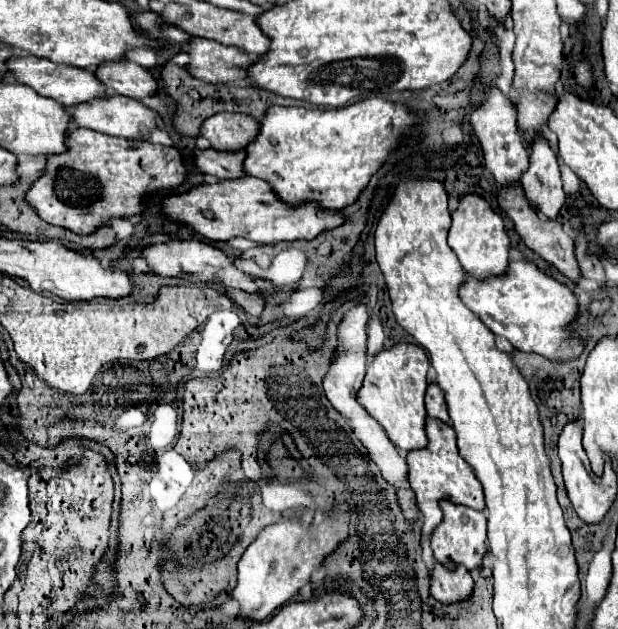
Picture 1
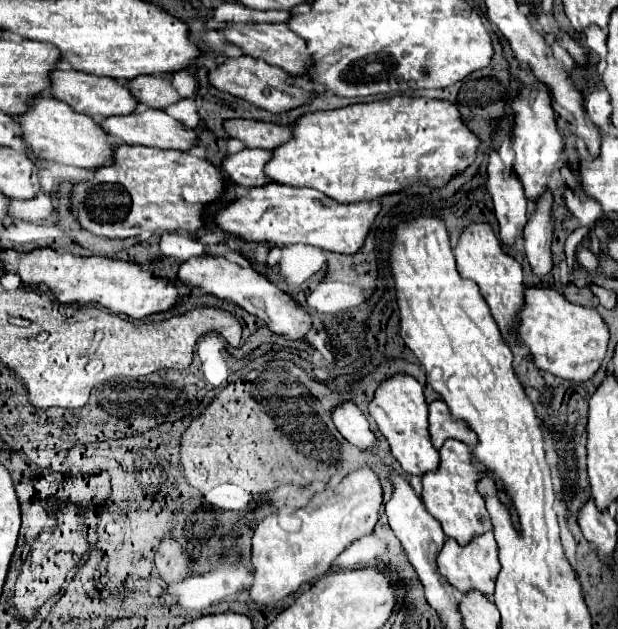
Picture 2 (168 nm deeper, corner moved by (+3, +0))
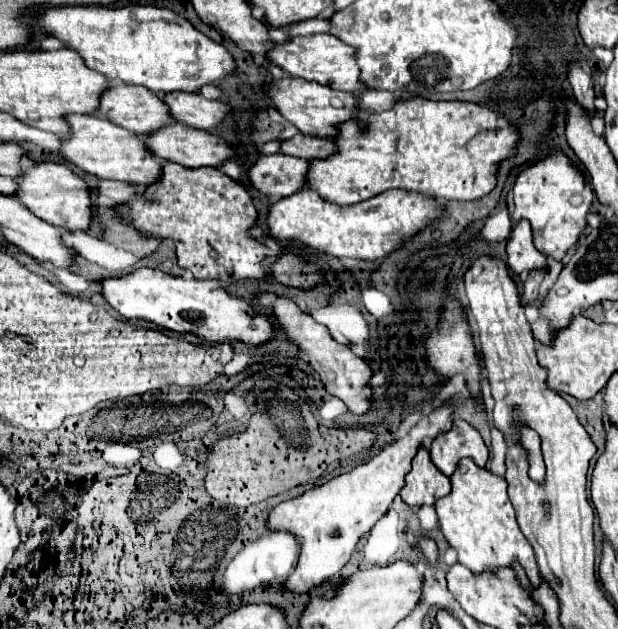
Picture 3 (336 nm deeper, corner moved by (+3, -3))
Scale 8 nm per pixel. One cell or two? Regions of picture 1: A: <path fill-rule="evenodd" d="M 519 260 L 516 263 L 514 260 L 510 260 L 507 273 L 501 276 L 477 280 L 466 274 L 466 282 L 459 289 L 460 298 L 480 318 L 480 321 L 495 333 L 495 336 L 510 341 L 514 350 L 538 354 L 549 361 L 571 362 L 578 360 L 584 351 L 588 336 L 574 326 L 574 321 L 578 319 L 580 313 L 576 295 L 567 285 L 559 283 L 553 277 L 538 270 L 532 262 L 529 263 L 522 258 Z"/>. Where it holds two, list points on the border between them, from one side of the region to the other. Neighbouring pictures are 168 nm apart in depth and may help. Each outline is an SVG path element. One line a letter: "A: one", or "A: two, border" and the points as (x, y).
A: one

